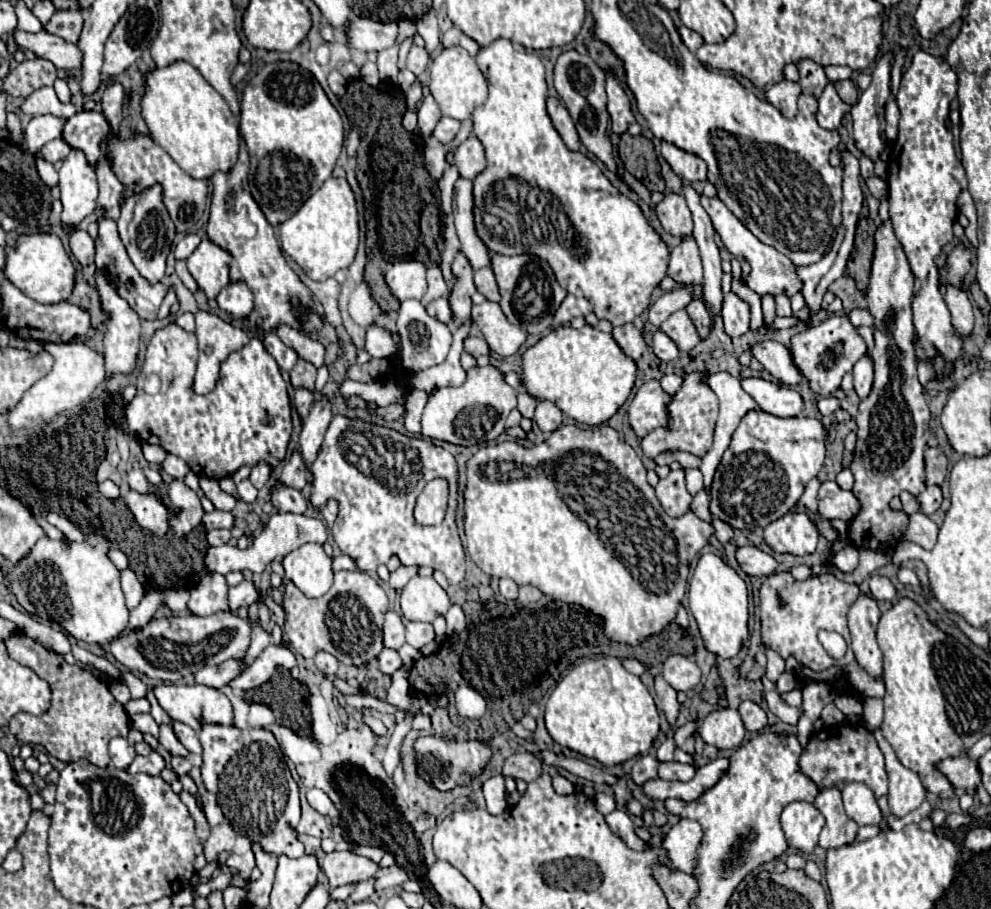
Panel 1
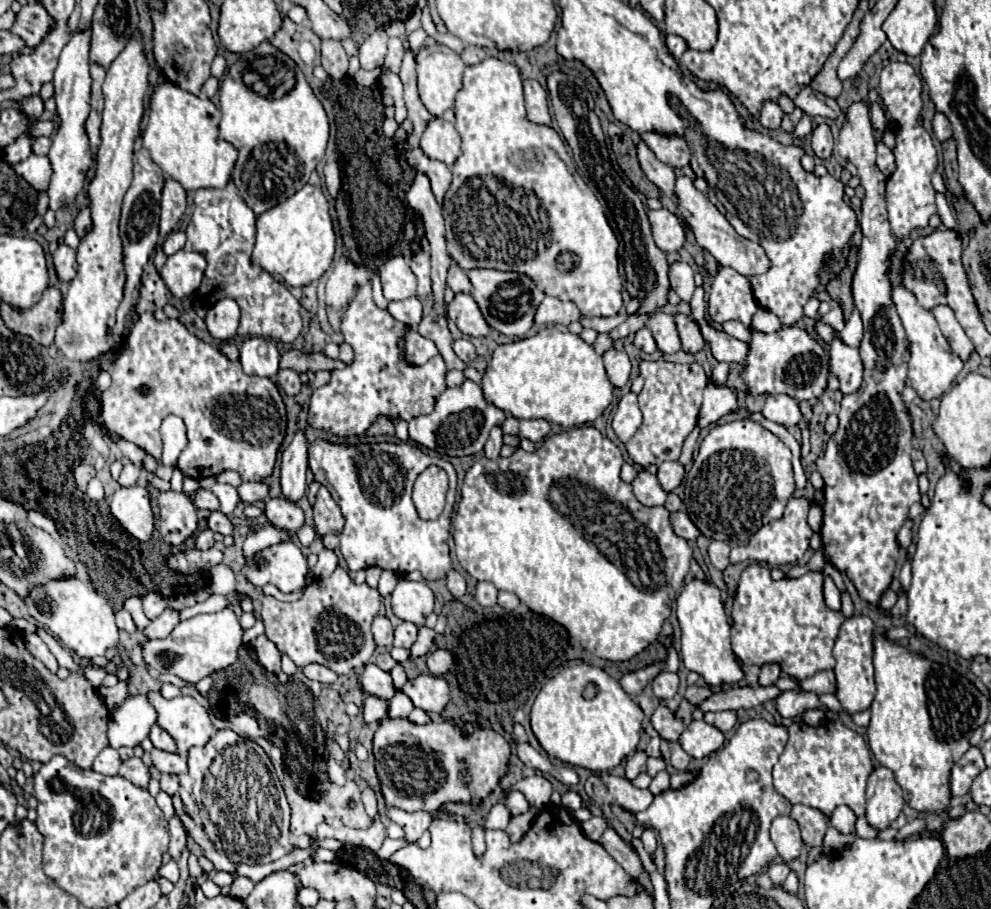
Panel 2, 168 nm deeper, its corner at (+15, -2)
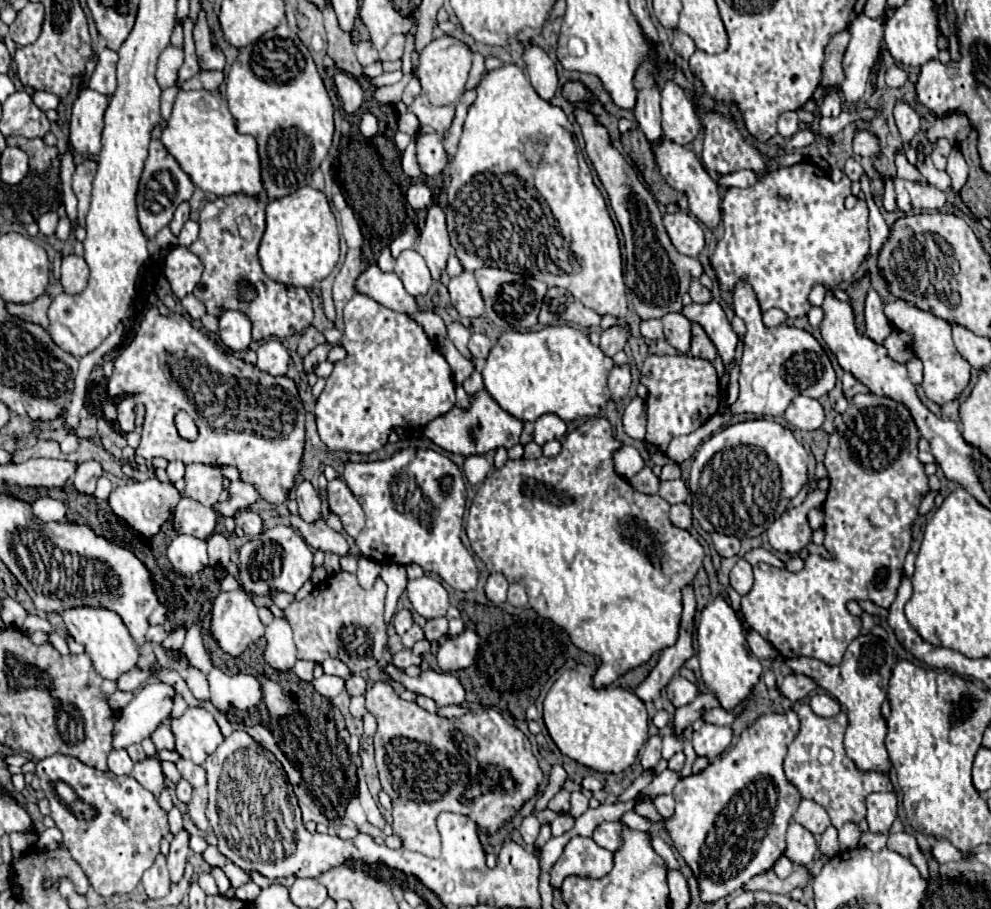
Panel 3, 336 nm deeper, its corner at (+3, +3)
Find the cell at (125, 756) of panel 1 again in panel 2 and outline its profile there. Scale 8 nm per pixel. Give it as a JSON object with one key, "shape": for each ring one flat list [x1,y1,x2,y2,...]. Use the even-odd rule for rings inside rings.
{"shape":[[108,746,108,748,104,748,104,750,96,756,92,770,98,772,98,774,104,774,104,776,116,776,120,764,122,764,122,760,120,760,118,752]]}

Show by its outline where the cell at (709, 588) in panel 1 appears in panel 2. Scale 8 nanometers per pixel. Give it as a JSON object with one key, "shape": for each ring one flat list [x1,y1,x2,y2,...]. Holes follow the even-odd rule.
{"shape":[[692,580,682,588,678,596,678,622,682,628,680,658,688,670,698,672,710,688,722,684,736,684,744,678,738,658,730,646,730,624,724,612,722,596,714,584,708,584,704,580]]}

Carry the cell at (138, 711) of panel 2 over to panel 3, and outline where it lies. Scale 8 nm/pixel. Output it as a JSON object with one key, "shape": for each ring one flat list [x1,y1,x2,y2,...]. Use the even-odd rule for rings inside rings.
{"shape":[[166,683,144,685,134,699,120,711,114,725,114,749,126,749,142,743,152,731,170,719,174,689]]}

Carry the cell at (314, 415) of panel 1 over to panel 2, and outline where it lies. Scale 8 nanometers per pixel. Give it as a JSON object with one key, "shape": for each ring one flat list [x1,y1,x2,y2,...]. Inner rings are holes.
{"shape":[[296,432,294,440,282,454,282,494,290,502,298,502,306,494,306,472,308,472,308,454,304,432]]}

